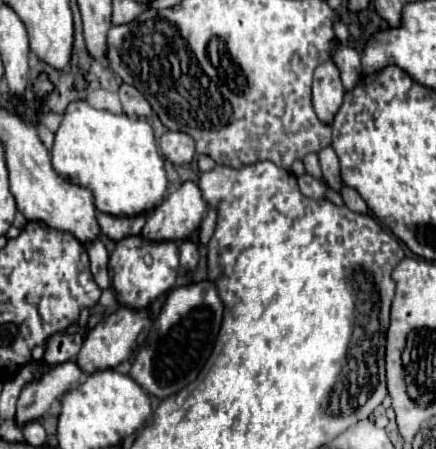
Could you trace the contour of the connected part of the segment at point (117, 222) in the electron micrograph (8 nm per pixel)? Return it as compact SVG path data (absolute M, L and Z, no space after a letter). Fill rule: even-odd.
M102 212L96 214L102 236L106 236L114 242L124 240L124 236L138 236L142 232L142 226L144 226L146 218L148 218L148 214L134 216L134 218L116 218L116 216L102 214Z

